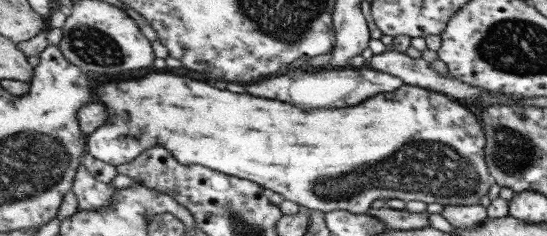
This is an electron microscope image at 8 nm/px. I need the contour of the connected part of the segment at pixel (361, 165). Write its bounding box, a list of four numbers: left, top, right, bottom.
[85,72,492,214]

